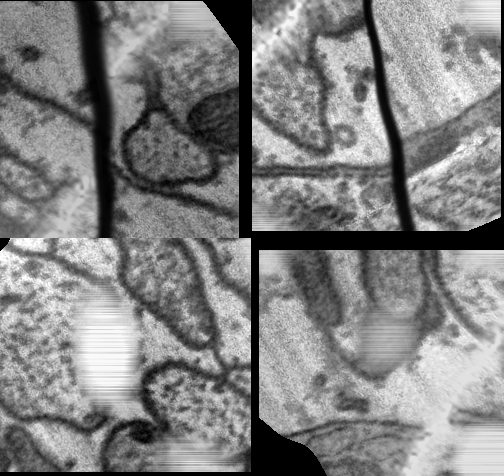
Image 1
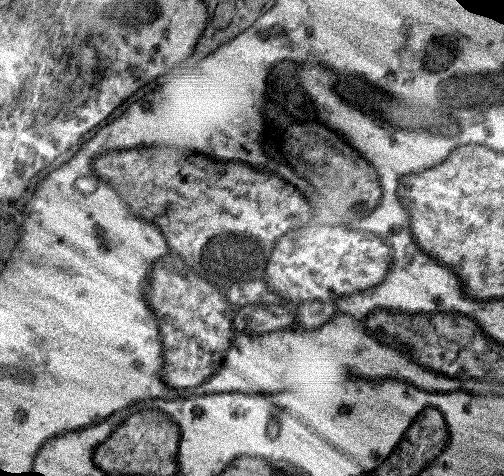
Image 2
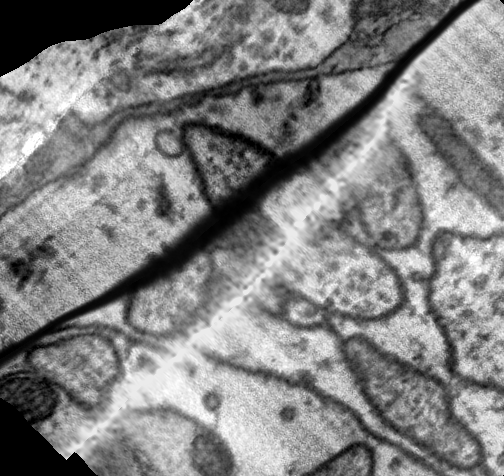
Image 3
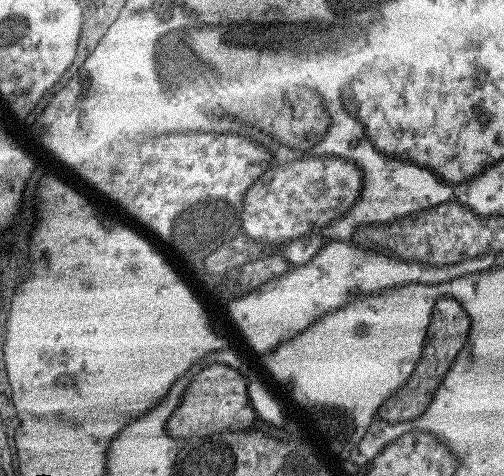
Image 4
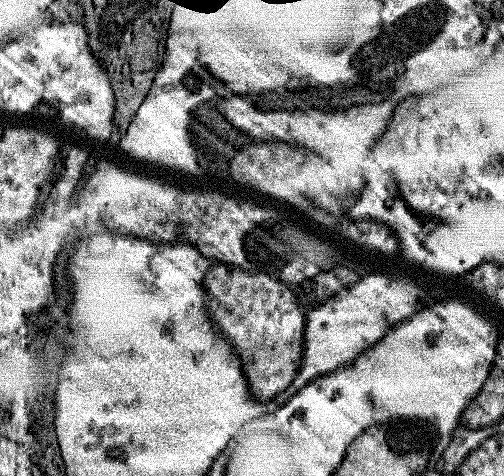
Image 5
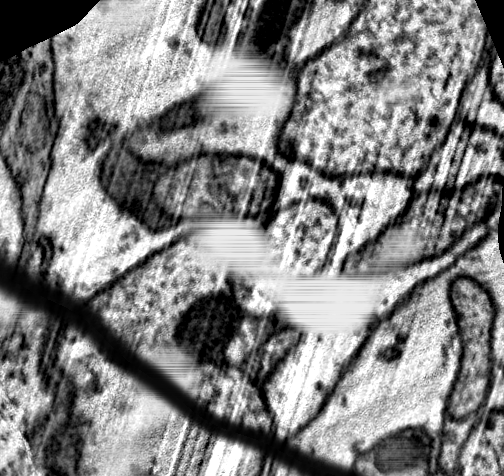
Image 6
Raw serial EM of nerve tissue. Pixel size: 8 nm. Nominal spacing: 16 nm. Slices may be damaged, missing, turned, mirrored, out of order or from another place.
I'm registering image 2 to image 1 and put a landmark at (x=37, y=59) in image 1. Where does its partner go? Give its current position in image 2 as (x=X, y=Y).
(x=334, y=410)

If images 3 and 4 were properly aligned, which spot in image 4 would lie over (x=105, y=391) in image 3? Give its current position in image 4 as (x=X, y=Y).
(x=249, y=402)

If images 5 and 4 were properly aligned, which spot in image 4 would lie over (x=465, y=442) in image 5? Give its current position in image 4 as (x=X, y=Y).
(x=381, y=435)

